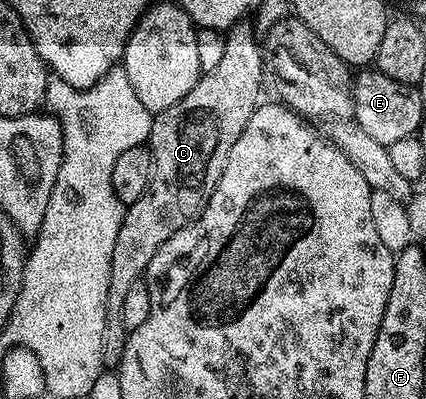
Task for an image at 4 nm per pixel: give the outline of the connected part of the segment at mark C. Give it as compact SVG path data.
M248 21L237 22L226 30L222 60L209 73L202 73L201 78L167 111L156 114L147 142L153 153L153 174L151 183L134 205L128 206L125 218L119 227L119 235L115 235L115 251L111 251L111 275L107 283L107 303L105 304L105 322L103 323L103 347L101 348L101 364L105 367L116 367L123 359L123 347L127 330L123 323L123 295L131 288L131 283L142 280L147 263L155 256L155 251L175 235L175 231L183 231L207 207L215 187L219 183L219 175L223 175L223 167L227 167L227 155L231 155L231 147L235 147L235 139L243 135L243 127L251 123L251 115L255 115L257 106L262 100L261 80L267 77L267 66L264 62L263 49L255 31Z

